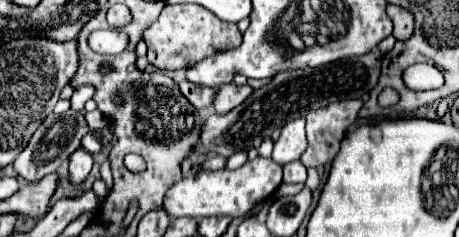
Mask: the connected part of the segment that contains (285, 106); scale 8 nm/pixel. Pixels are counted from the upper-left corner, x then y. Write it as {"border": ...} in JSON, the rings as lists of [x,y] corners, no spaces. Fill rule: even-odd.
{"border":[[[372,50],[370,54],[352,56],[320,68],[280,72],[266,86],[254,90],[248,96],[248,100],[244,100],[244,104],[236,106],[228,114],[224,116],[212,114],[210,118],[206,118],[200,130],[200,142],[192,148],[192,152],[196,156],[222,154],[228,158],[240,150],[258,148],[274,130],[282,128],[288,122],[288,116],[290,120],[296,120],[332,102],[360,98],[362,94],[368,94],[376,86],[380,76],[380,58],[382,58],[380,50]]]}

